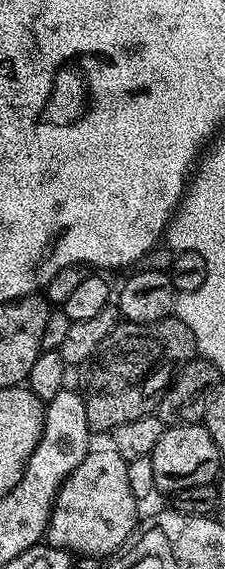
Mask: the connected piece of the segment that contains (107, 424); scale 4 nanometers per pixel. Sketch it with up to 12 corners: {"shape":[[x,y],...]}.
{"shape":[[181,320],[118,323],[84,369],[90,429],[150,415],[197,355]]}

